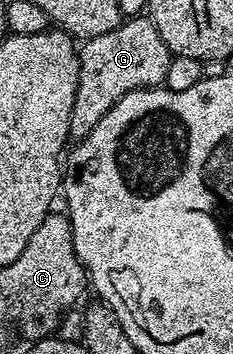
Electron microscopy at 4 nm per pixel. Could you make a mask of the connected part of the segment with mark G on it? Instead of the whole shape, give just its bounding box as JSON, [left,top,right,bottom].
[70,17,173,141]

